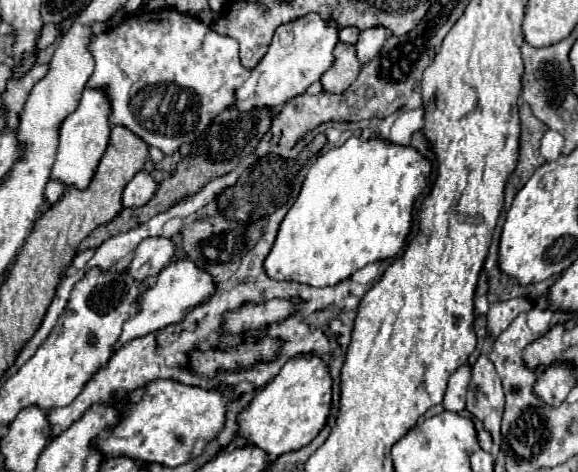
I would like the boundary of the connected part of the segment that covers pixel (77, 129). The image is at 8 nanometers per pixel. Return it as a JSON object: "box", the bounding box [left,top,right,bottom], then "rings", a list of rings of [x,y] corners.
{"box":[50,90,110,190],"rings":[[[84,90],[82,98],[78,102],[78,108],[64,118],[58,130],[58,152],[56,160],[50,172],[50,180],[62,182],[64,188],[78,188],[86,190],[92,182],[92,176],[100,164],[100,158],[104,156],[104,150],[108,146],[110,138],[110,104],[106,104],[106,96],[98,90]]]}

